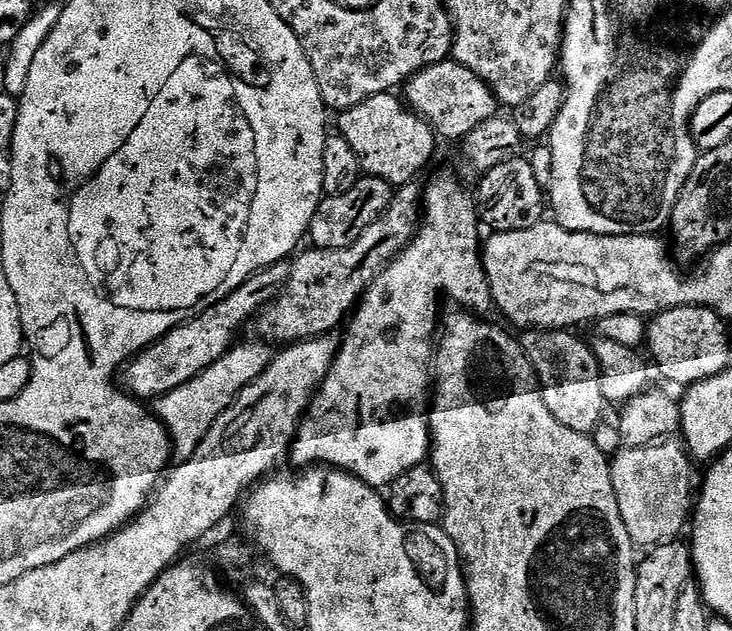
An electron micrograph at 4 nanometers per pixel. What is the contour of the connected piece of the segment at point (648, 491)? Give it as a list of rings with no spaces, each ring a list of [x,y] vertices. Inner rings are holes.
[[[668,438],[663,442],[648,444],[644,448],[621,447],[616,460],[611,461],[612,477],[616,483],[616,496],[620,500],[622,518],[637,549],[651,550],[663,544],[674,544],[685,535],[694,516],[694,492],[692,496],[692,467],[694,461],[683,443],[675,444],[675,439]]]

